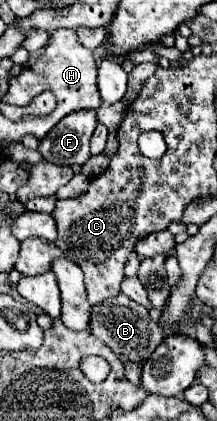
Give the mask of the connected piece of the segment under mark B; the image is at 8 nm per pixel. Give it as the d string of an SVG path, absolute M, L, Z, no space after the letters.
M122 292L118 296L114 296L112 300L104 300L96 306L92 306L92 316L90 316L88 330L90 330L92 336L96 336L108 348L112 348L112 352L122 360L122 364L126 368L126 378L136 386L140 386L140 370L142 370L144 360L164 340L164 332L150 318L148 310L144 306L136 304L134 300L130 300L128 296L124 296Z

